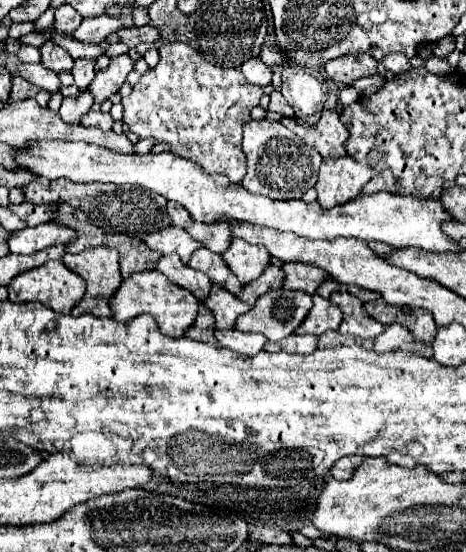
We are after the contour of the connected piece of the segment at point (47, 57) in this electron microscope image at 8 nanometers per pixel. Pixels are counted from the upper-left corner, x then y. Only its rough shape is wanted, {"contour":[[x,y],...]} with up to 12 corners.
{"contour":[[46,41],[42,65],[50,71],[70,71],[74,59],[62,47]]}

